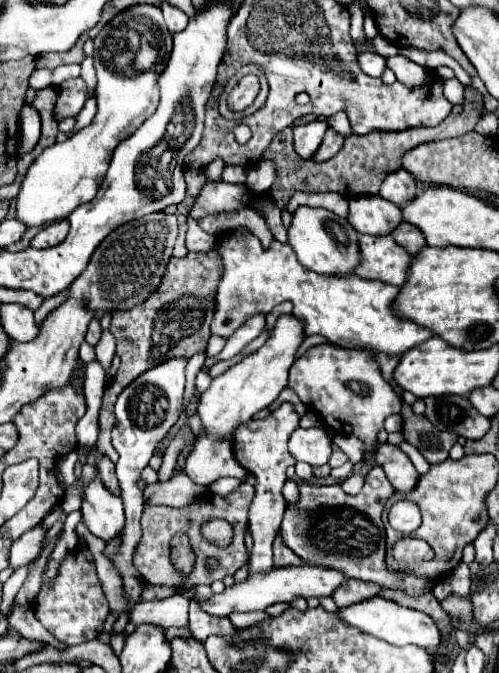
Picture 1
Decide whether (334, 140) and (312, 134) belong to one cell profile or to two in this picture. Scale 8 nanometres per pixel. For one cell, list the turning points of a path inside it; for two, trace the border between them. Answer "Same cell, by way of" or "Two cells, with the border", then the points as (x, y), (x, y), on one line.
Two cells, with the border (312, 159), (312, 156), (320, 147), (320, 144), (324, 139), (325, 133), (329, 128)

